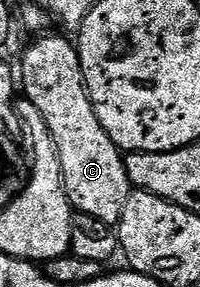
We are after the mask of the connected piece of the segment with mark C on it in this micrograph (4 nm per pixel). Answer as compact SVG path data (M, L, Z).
M53 33L34 37L37 39L26 48L21 58L19 82L25 85L27 102L39 108L55 138L66 194L74 211L116 227L131 193L125 160L111 136L107 136L103 124L99 124L99 116L95 116L76 45Z

